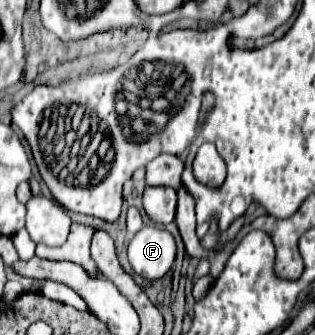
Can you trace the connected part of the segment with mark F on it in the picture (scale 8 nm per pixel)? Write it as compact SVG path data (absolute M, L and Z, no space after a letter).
M143 227L129 243L129 263L143 279L161 279L175 261L175 239L159 227Z

